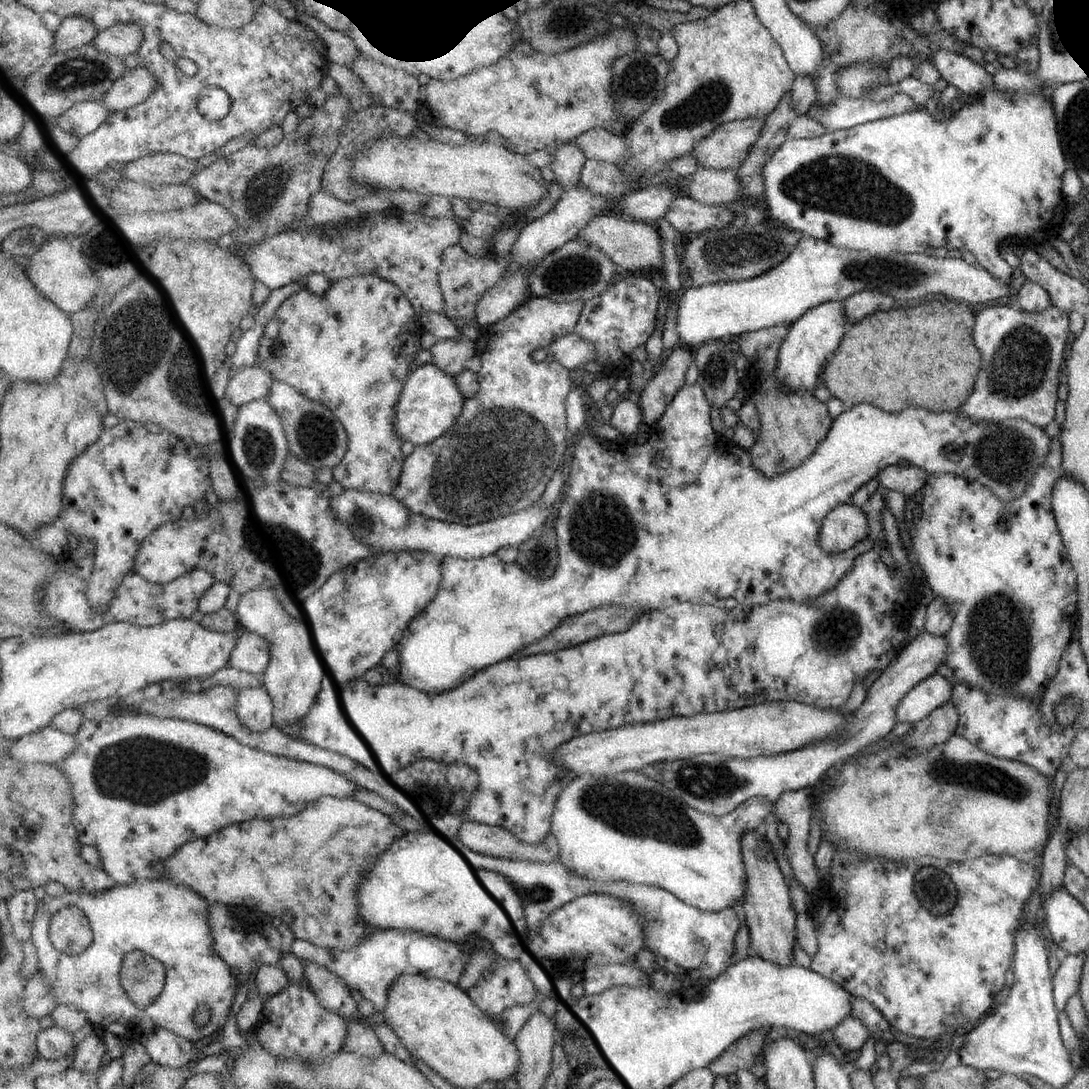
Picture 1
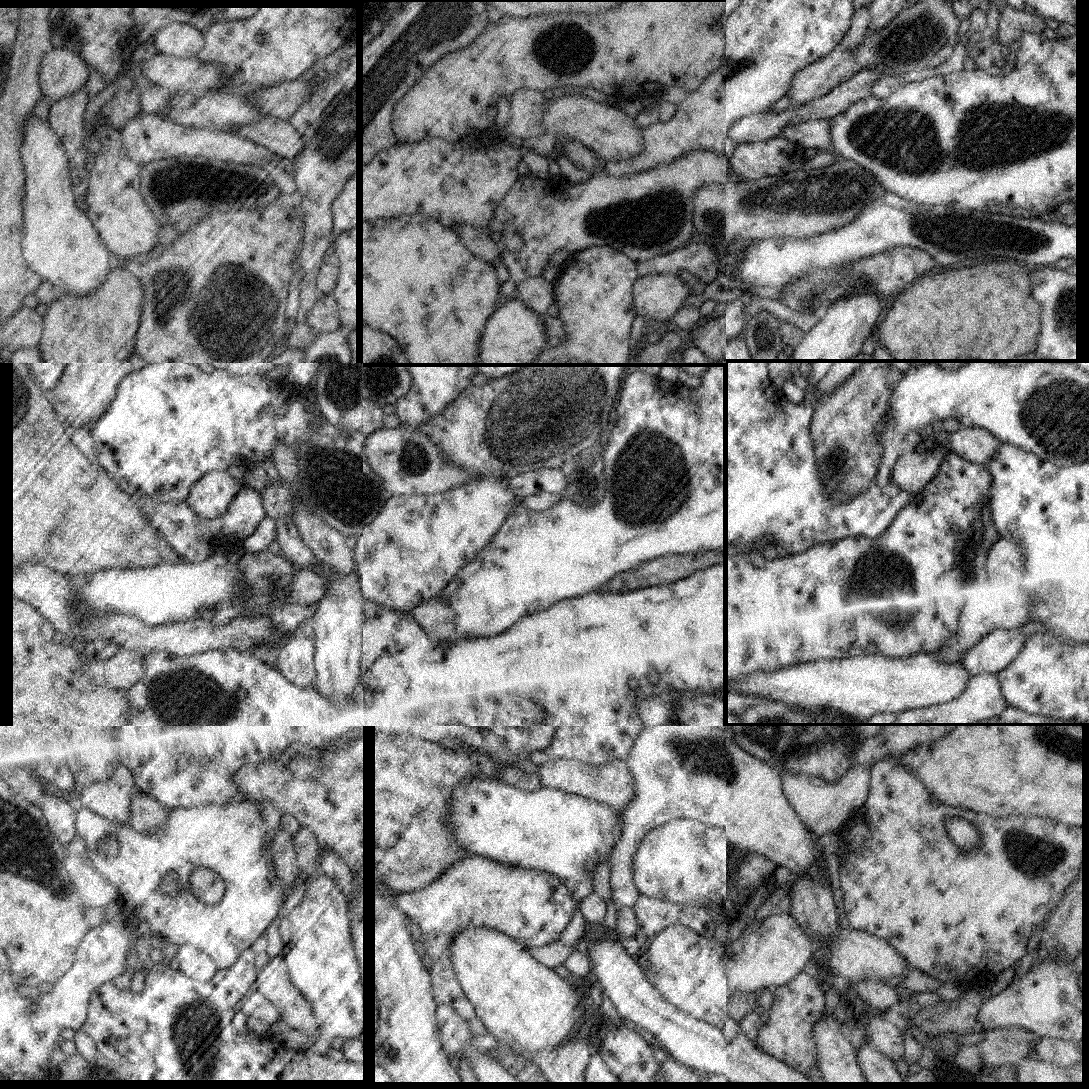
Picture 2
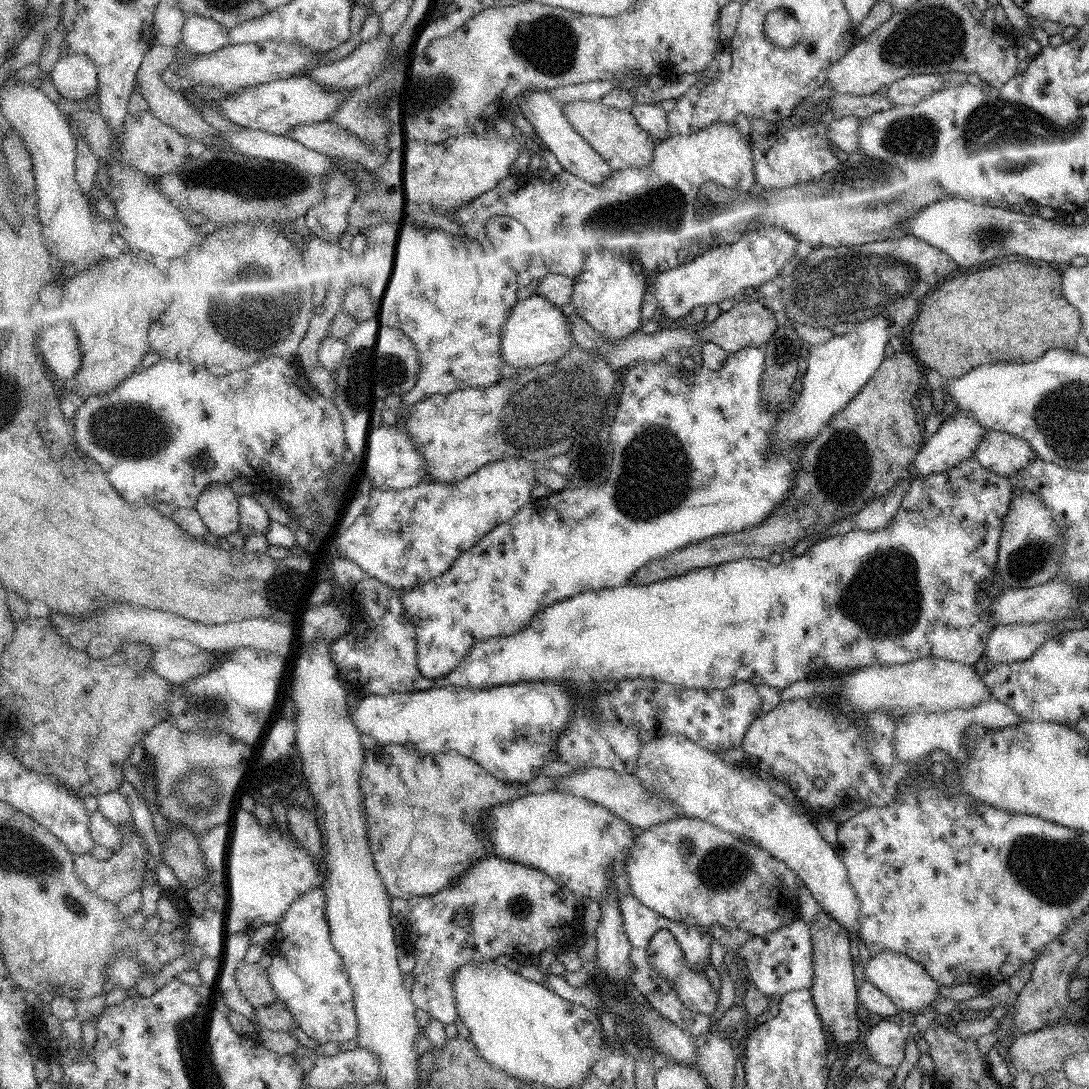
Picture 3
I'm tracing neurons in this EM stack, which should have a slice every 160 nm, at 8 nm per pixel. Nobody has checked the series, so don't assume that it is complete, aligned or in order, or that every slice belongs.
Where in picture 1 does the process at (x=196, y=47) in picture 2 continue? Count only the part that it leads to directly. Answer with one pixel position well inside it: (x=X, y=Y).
(x=86, y=118)

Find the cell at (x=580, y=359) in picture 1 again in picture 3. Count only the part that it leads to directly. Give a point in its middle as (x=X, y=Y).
(x=737, y=269)

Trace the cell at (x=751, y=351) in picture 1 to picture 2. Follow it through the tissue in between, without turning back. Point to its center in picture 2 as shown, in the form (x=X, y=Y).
(x=845, y=424)

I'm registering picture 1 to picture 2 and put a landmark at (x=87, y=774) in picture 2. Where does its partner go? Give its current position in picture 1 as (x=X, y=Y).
(x=49, y=861)

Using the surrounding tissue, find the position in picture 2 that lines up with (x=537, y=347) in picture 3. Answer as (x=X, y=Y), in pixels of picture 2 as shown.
(x=533, y=352)

